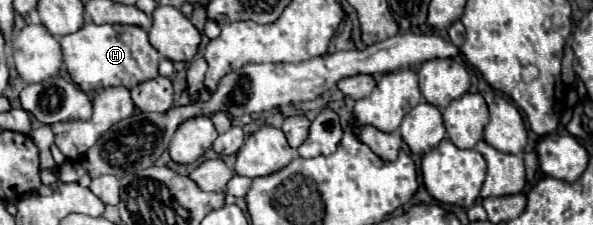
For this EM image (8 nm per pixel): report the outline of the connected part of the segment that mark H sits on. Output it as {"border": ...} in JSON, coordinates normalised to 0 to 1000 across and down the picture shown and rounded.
{"border":[[[145,102],[135,138],[108,156],[101,173],[108,280],[121,342],[121,360],[142,404],[152,413],[162,387],[212,387],[223,396],[256,342],[266,333],[270,236],[253,200],[250,147],[229,111],[202,111],[202,102]]]}

